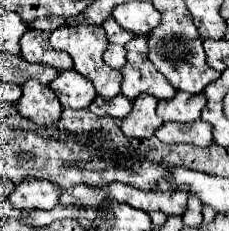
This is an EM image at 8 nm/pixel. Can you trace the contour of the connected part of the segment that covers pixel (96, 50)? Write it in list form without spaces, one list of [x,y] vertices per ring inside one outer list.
[[[62,25],[50,35],[50,45],[56,51],[66,51],[74,59],[74,71],[90,79],[96,87],[96,93],[104,99],[112,99],[114,95],[120,93],[120,71],[112,69],[102,61],[102,55],[108,47],[108,37],[106,31],[100,25]]]

